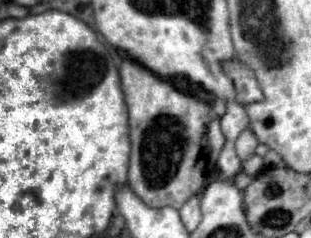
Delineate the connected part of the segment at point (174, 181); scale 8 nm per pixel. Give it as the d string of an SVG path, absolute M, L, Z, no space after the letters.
M123 60L119 72L129 114L129 186L153 208L171 206L179 210L191 194L199 194L205 186L207 130L213 116L223 116L225 106L221 100L209 106L199 98L187 96L133 60Z

